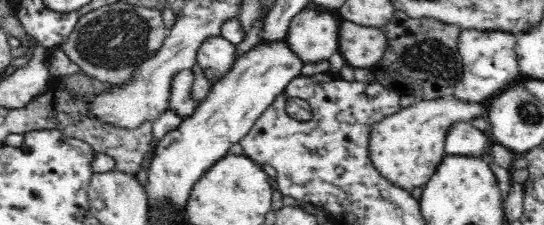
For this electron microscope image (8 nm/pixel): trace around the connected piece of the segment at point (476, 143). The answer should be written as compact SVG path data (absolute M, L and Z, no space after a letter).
M455 123L447 134L444 151L448 155L484 158L494 143L488 130L481 131L469 123Z

